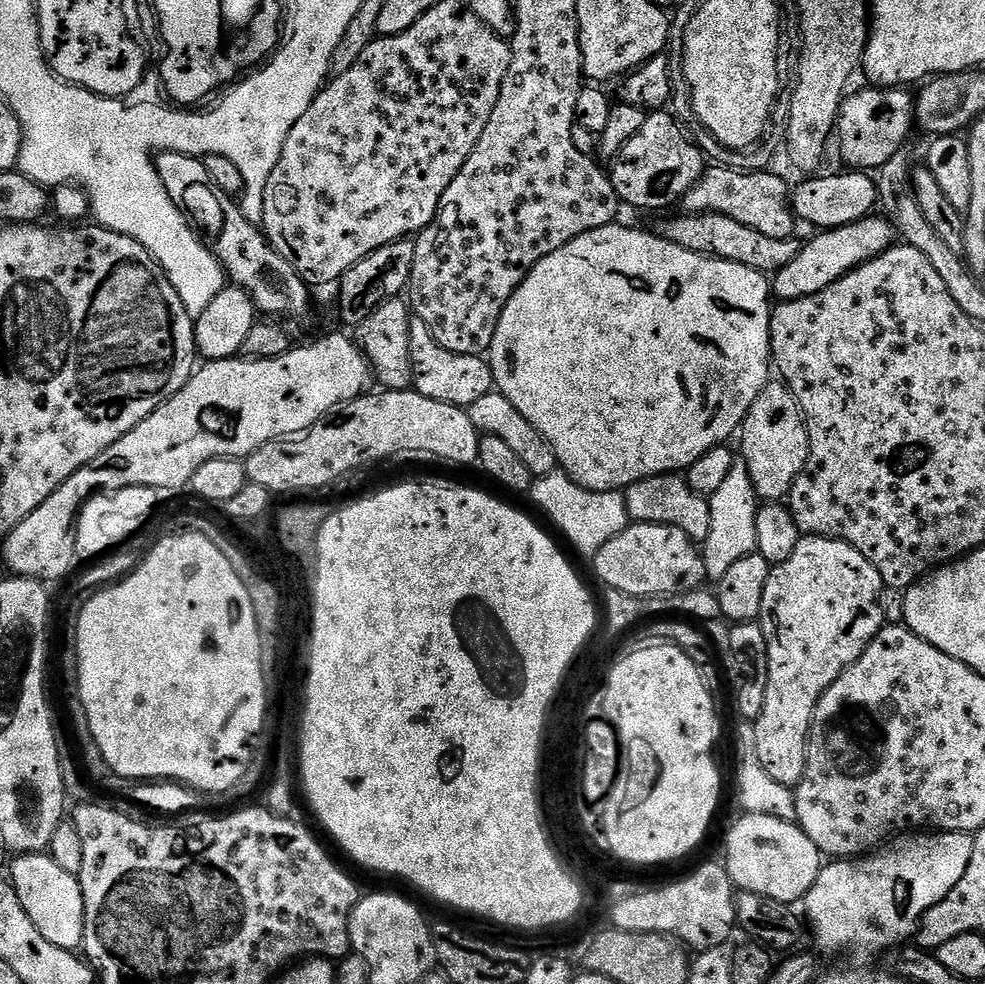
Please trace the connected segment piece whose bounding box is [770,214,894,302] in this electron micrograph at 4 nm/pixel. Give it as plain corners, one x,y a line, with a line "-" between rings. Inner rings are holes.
876,214
867,216
866,219
854,222
850,226
817,231
815,235
816,237
809,244
805,243
801,247
794,262
790,262
771,277
770,292
777,301
797,300
806,298
810,294
818,294
818,290
830,286
838,278
865,264
867,260
878,258
894,244
892,224

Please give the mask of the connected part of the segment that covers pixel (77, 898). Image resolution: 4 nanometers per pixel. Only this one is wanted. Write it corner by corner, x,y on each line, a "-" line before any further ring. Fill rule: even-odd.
20,854
13,860
16,861
12,864
10,883
26,914
30,914
30,922
34,922
38,930
42,930
42,938
46,938
46,942
54,942
54,946
63,948
79,949
84,943
84,903
79,879
66,874
66,870
62,870
62,866
58,866
58,862
54,862
48,854

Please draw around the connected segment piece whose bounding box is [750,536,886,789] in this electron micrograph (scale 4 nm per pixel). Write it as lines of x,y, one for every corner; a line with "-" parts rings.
825,536
801,538
798,546
794,546
794,554
790,554
790,558
786,558
786,562
775,565
770,578
766,578
766,591
762,593
762,610
758,621
762,634
766,634
766,654
768,655
766,702
762,706
762,714
754,721
753,728
756,729
751,729
750,735
756,747
758,762
762,762
762,770
766,770
766,774
770,774
770,778
774,778
774,782
782,782
782,786
795,789
803,778
808,757
808,731
812,729
812,709
816,707
824,691
868,649
872,639
880,633
881,628
885,627
884,604
880,601
884,595
886,595
886,589
878,570
874,570
874,566
870,566
870,562
866,562
866,558
862,558
862,554
858,554
858,550
854,550
854,546
841,540
827,540

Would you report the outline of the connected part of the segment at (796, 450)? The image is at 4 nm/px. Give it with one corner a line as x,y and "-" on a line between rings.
769,382
762,394
754,398
754,406
750,406
742,425
743,436
742,457
749,467
759,499
764,502
783,501
791,493
793,484
808,461
808,428
787,384

